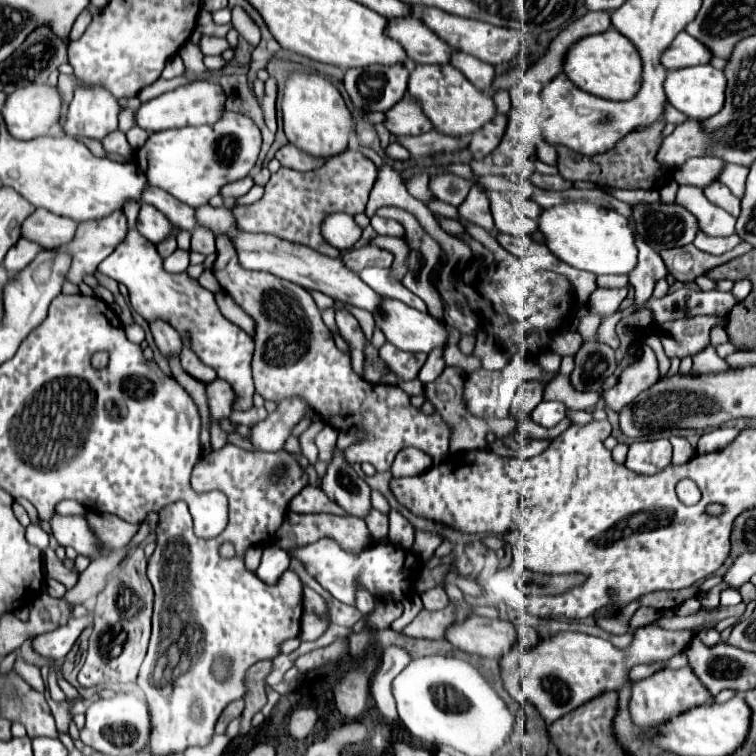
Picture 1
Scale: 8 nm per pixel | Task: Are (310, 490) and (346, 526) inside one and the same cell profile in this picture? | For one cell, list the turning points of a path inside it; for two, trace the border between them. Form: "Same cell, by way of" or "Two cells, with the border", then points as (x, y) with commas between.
Two cells, with the border (289, 511), (300, 514), (321, 512), (335, 514), (338, 516), (347, 516)

